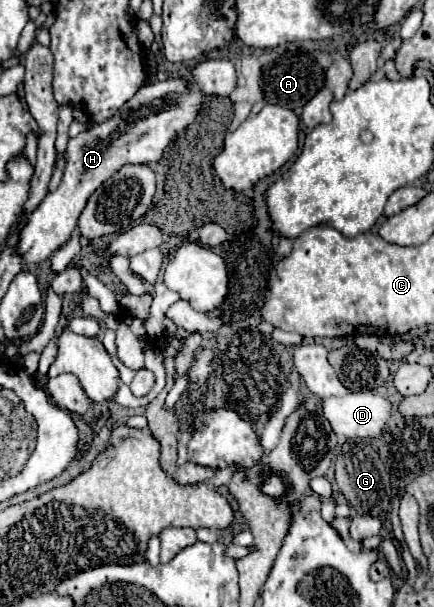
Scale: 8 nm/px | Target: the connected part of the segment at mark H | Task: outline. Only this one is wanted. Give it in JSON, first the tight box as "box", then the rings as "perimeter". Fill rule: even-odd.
{"box":[17,79,201,263],"perimeter":[[[181,79],[143,85],[111,119],[69,139],[65,179],[55,193],[47,193],[37,209],[27,215],[27,223],[19,229],[17,253],[21,259],[25,263],[41,263],[63,247],[75,231],[77,219],[89,195],[125,163],[159,161],[171,139],[193,123],[201,109],[201,101],[201,91],[191,83],[183,83]]]}

